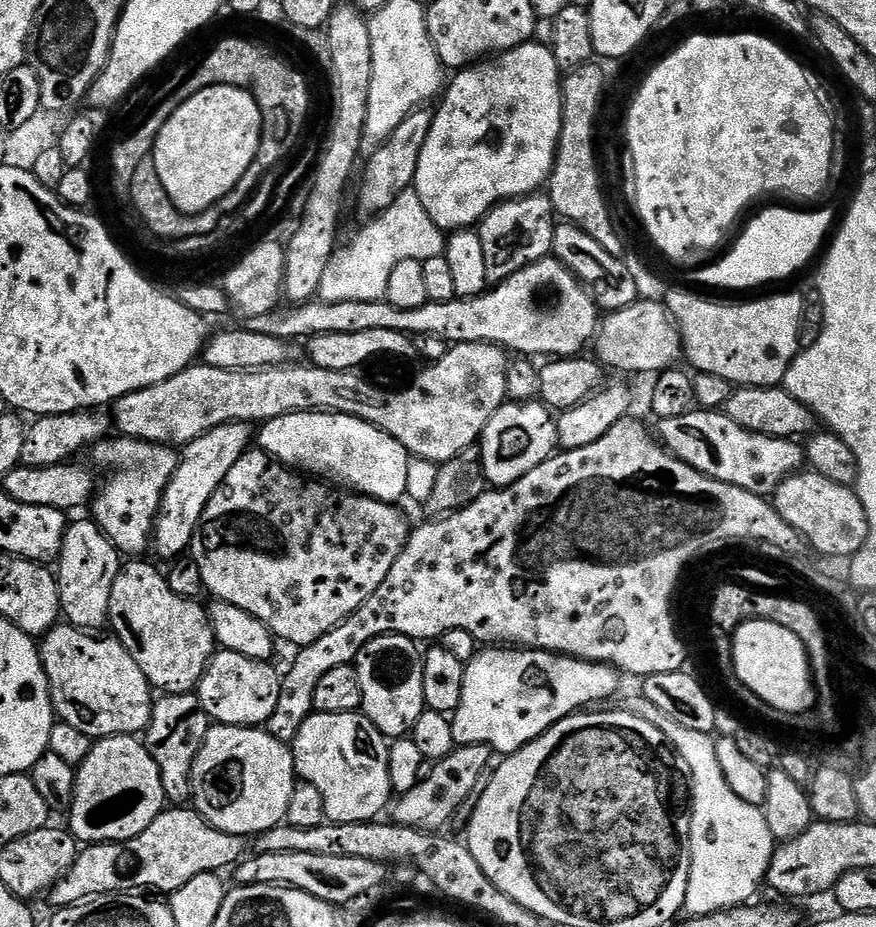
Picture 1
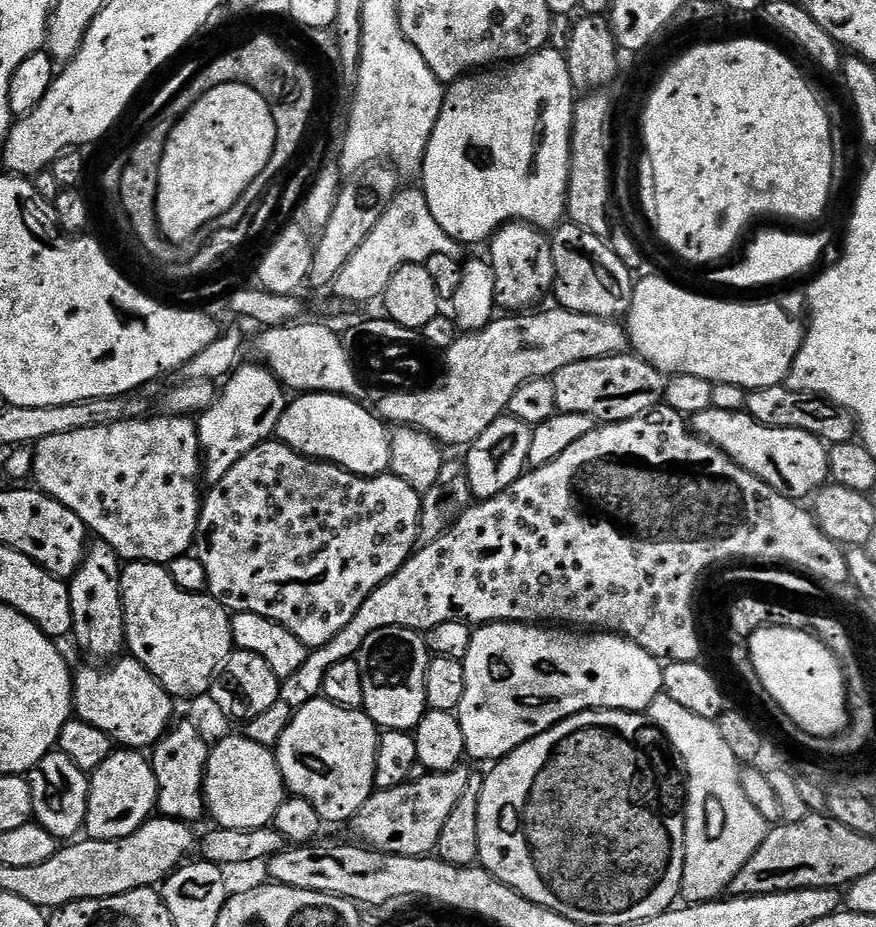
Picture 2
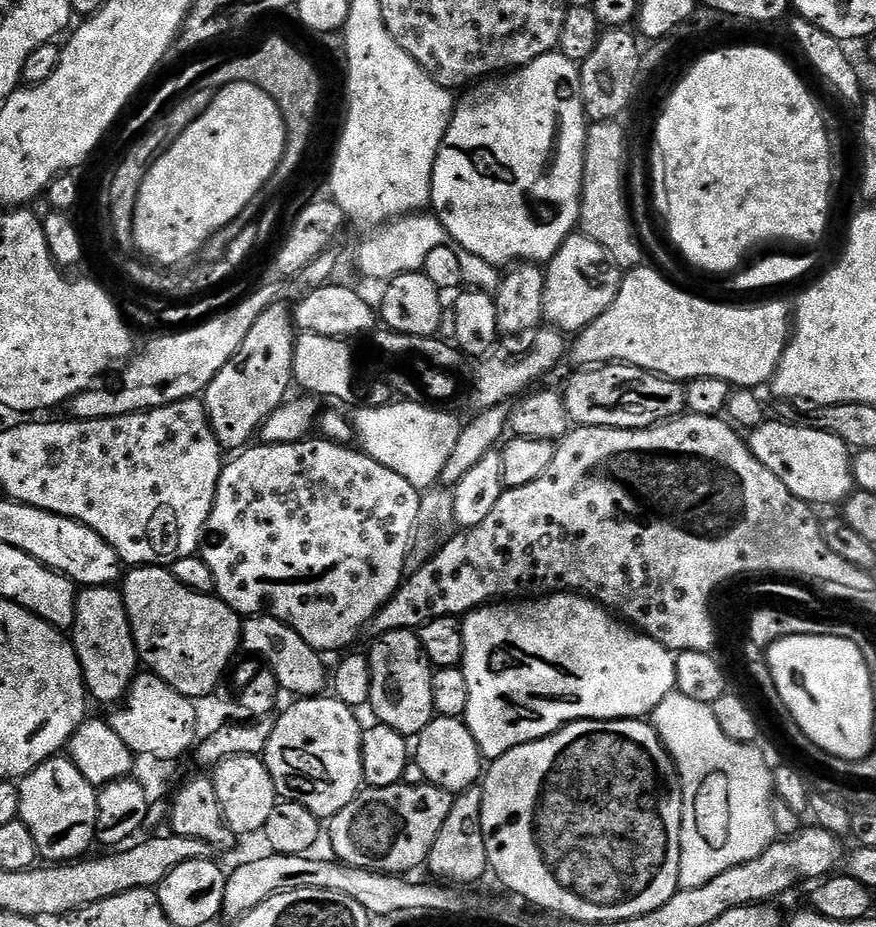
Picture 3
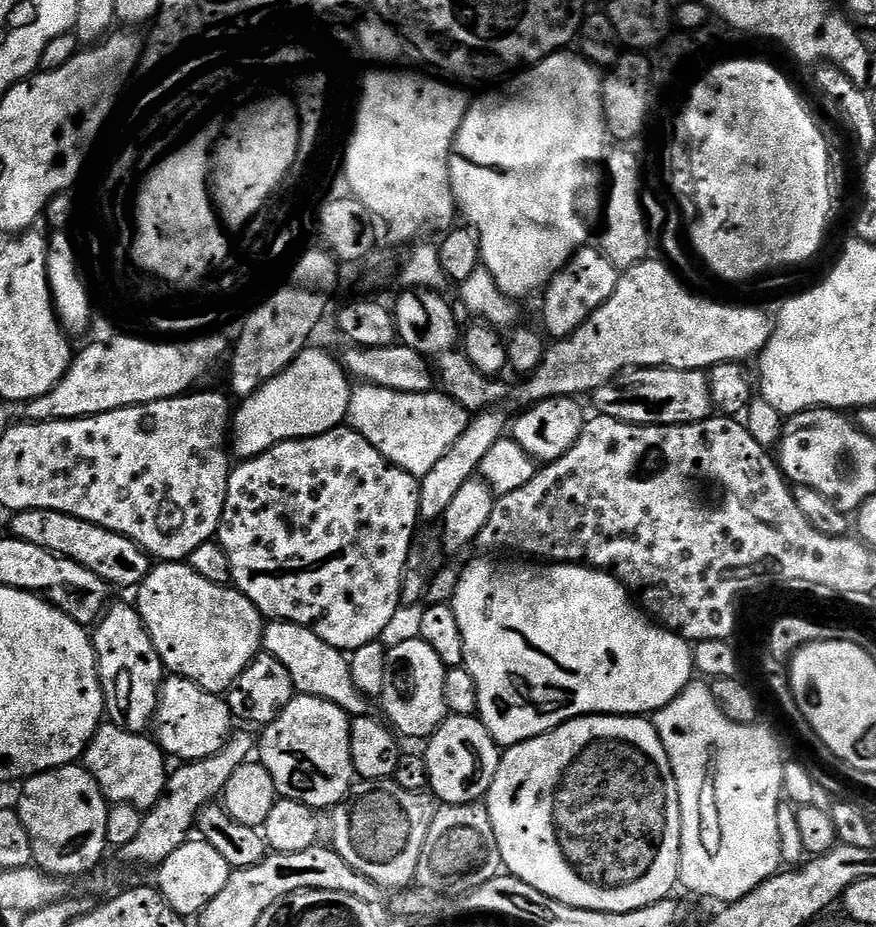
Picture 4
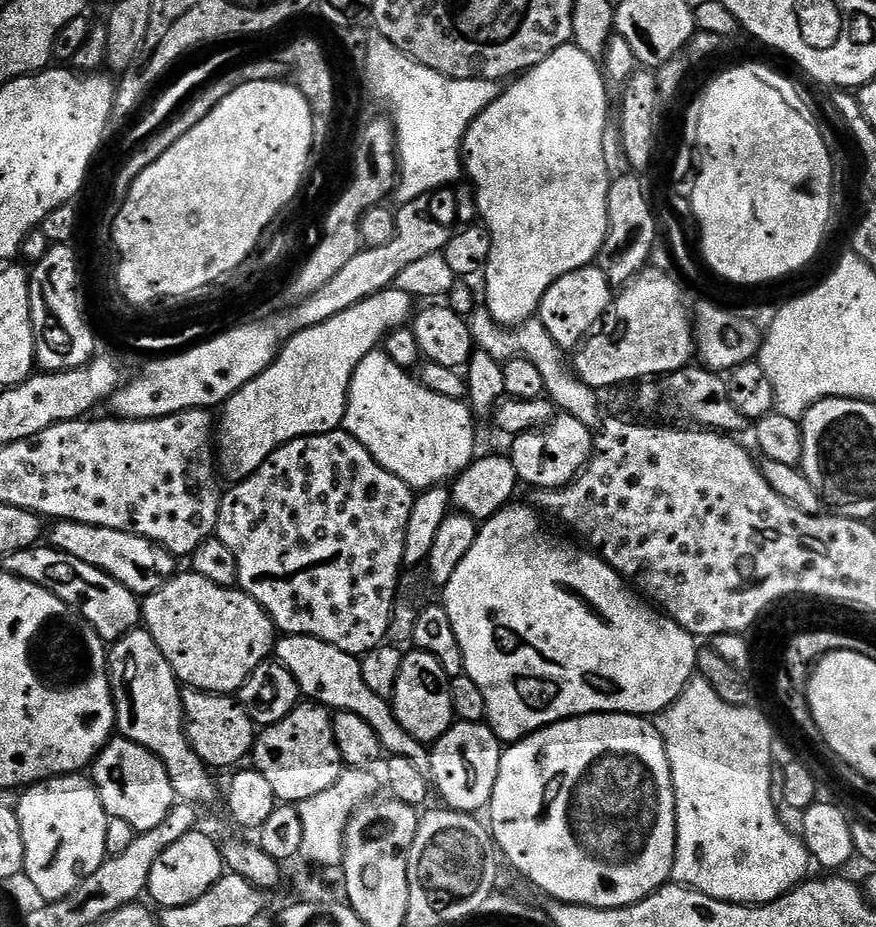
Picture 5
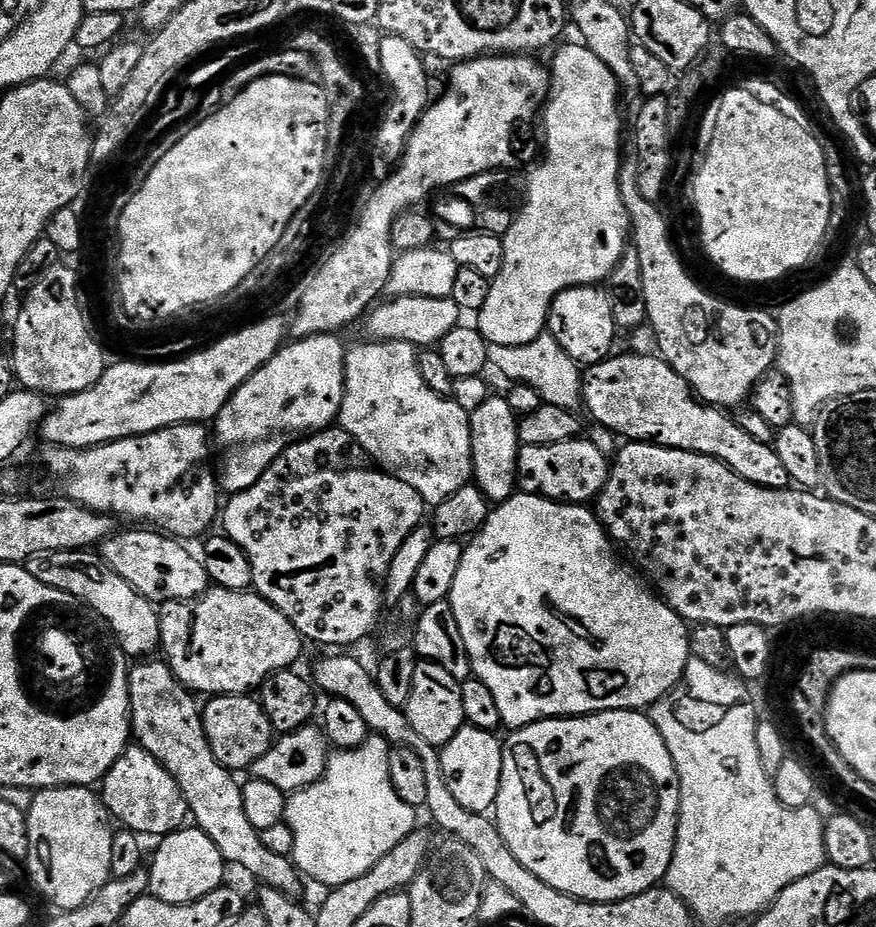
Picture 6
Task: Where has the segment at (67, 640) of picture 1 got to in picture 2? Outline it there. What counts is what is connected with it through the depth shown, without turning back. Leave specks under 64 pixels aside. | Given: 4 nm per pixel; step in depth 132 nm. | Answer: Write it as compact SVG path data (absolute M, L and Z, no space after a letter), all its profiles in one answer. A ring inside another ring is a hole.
M120 658L107 666L96 667L100 668L84 668L75 673L72 682L75 719L90 722L90 726L102 730L113 742L125 749L151 749L173 723L174 697L137 660Z

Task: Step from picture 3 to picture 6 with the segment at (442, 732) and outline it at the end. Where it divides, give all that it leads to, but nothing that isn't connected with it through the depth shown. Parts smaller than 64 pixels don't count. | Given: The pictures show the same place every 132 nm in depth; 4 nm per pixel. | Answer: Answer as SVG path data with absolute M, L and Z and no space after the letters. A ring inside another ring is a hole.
M462 727L450 742L440 749L440 765L442 766L442 778L446 778L446 786L458 806L462 806L471 812L487 813L495 805L498 798L498 790L502 782L502 758L504 757L504 745L501 737L496 732L487 732L477 728Z

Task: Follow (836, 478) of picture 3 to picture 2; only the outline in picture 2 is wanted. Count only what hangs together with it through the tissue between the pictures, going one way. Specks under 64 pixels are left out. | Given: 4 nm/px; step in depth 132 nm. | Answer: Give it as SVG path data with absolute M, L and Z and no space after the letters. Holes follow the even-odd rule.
M713 407L702 410L702 414L691 416L690 428L700 439L707 440L709 444L713 444L718 450L726 453L735 464L742 466L742 470L746 470L750 474L762 478L762 482L766 482L766 486L778 490L778 494L782 494L791 500L804 502L804 499L808 495L809 499L809 497L819 492L821 488L829 483L829 445L825 444L824 441L817 438L814 434L806 434L806 430L762 426L762 422L755 420L746 410L742 412L731 412L730 410L718 410Z

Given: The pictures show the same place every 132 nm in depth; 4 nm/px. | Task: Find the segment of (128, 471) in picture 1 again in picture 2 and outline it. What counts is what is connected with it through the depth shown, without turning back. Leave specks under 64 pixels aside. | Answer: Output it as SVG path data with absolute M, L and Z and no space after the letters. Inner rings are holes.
M145 415L139 420L123 420L110 426L94 426L86 430L70 430L70 434L54 434L50 438L42 438L32 448L32 475L36 480L35 487L50 498L62 502L66 510L74 510L78 518L88 527L89 533L97 541L110 545L116 555L124 562L139 562L141 564L168 565L174 558L189 555L196 538L196 527L200 521L200 506L202 503L202 457L200 455L200 439L196 429L196 420L190 416L160 416Z

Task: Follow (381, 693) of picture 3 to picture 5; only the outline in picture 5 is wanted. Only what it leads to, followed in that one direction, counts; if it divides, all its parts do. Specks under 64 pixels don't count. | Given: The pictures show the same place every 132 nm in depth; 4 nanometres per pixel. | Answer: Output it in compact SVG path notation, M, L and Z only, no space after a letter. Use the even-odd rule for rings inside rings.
M412 650L412 653L409 651L405 655L390 703L398 722L402 722L402 730L406 730L410 738L418 738L418 742L431 746L442 738L442 734L452 729L454 713L450 702L451 685L446 670L442 670L442 662L438 662L434 654Z

